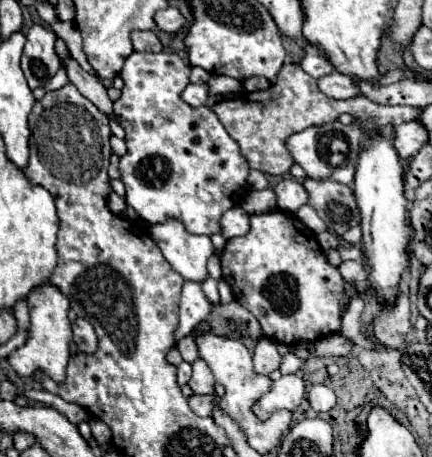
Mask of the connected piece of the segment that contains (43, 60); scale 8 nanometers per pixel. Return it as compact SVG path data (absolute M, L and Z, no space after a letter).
M33 25L27 33L21 67L31 89L45 85L61 67L61 59L55 51L57 35L45 25Z

